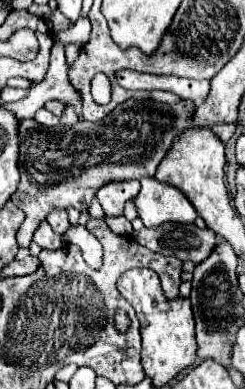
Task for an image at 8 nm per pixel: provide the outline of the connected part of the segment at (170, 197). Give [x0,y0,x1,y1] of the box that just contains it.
[135,179,197,228]

